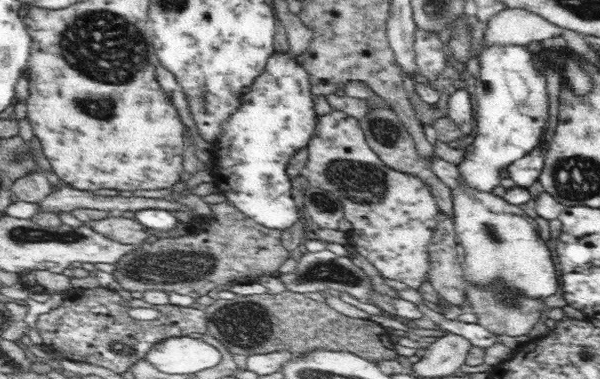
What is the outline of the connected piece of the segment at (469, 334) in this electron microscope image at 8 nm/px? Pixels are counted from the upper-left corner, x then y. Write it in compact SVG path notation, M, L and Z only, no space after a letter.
M418 304L417 309L419 309L425 317L427 316L438 324L443 330L467 338L474 346L486 349L497 343L496 333L489 332L479 323L465 323L457 319L449 320L445 318L443 313L431 310L431 308L428 308L425 304Z

